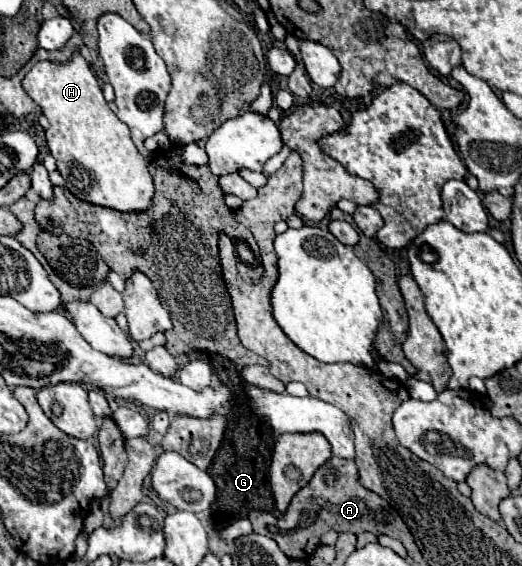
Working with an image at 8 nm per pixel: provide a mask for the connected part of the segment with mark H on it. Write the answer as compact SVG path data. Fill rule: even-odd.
M79 51L65 65L37 63L23 79L23 87L51 123L45 131L49 151L57 161L65 187L77 199L121 213L151 209L153 181L147 161L133 145L129 127L109 109L95 73Z

